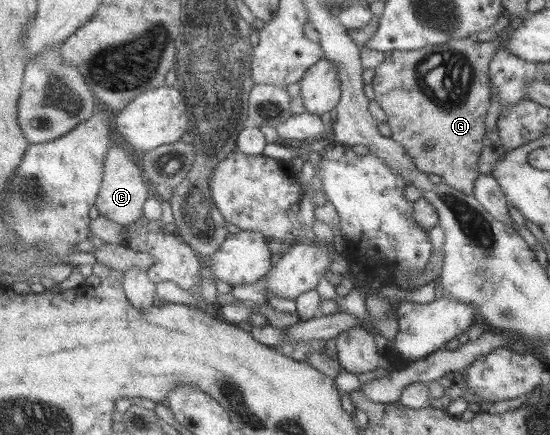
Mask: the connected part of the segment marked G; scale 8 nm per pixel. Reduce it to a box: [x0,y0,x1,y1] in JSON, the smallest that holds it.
[373,31,507,195]

